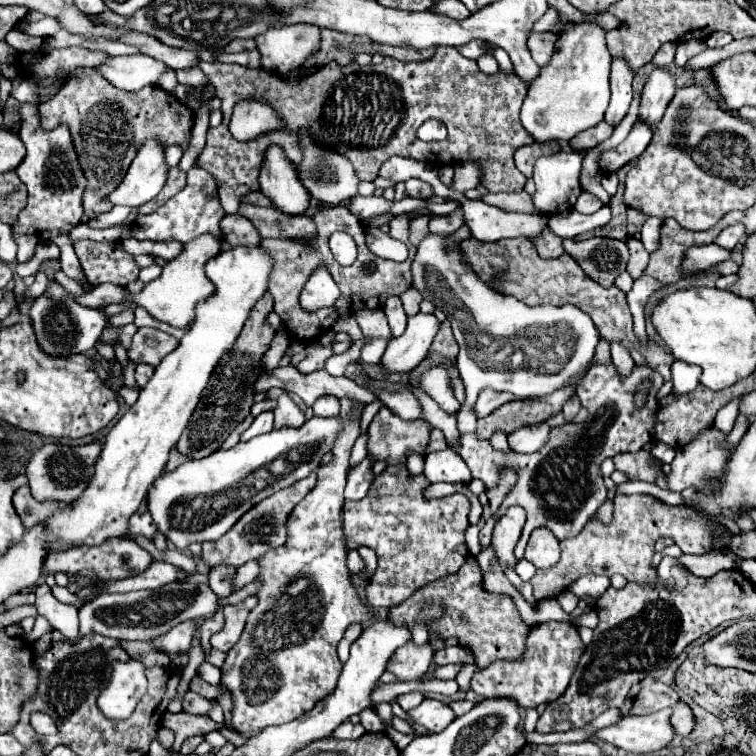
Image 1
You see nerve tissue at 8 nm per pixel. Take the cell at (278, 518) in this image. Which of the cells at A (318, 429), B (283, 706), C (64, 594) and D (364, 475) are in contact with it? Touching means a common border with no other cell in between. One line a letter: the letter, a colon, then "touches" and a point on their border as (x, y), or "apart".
A: touches (255, 504)
B: touches (289, 517)
C: apart
D: apart

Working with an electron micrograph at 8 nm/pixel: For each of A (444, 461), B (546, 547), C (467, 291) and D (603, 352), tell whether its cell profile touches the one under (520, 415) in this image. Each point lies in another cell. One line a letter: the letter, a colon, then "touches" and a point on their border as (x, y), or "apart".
A: apart
B: apart
C: touches (541, 397)
D: apart

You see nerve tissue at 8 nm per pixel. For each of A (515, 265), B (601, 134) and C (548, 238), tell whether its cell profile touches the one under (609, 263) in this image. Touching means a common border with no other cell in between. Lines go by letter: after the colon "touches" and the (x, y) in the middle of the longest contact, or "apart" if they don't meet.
A: touches (587, 274)
B: apart
C: touches (564, 246)

